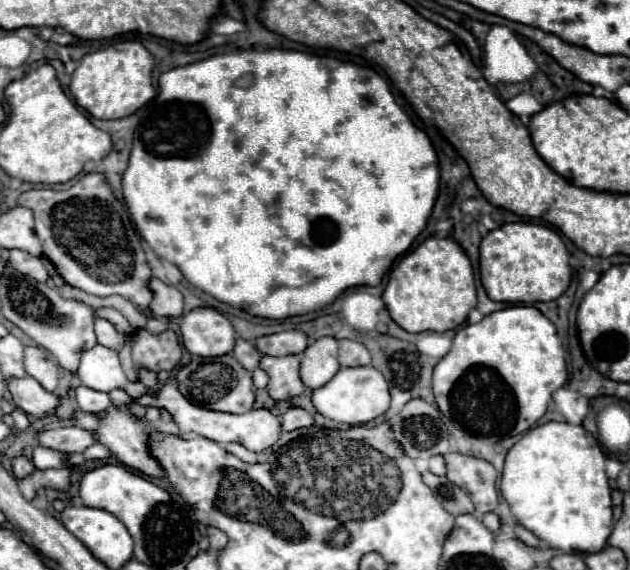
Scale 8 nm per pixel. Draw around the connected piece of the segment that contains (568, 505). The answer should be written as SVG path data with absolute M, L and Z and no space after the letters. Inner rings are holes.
M546 422L528 430L506 454L500 492L518 524L550 548L600 552L612 534L612 500L598 440L582 426Z

